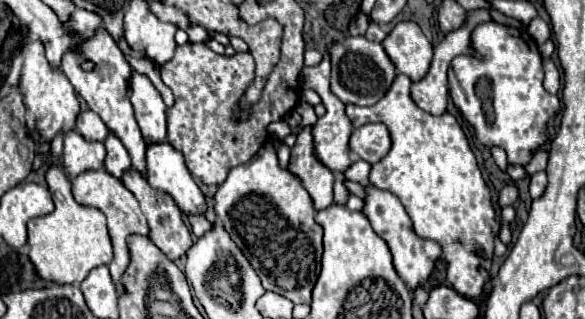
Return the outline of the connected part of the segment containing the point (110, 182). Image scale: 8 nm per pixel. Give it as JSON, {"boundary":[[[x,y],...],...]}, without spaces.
{"boundary":[[[104,168],[102,170],[90,170],[90,172],[82,172],[80,176],[72,178],[72,196],[78,204],[84,206],[92,206],[104,212],[106,220],[108,220],[108,230],[110,230],[110,238],[112,238],[112,246],[114,246],[114,258],[108,264],[112,282],[116,286],[116,292],[122,296],[124,294],[124,286],[122,286],[122,276],[130,264],[130,252],[128,252],[128,236],[140,234],[140,236],[148,236],[148,224],[144,220],[144,212],[140,212],[140,206],[136,202],[136,198],[132,196],[130,190],[124,188],[124,184],[110,176]]]}

